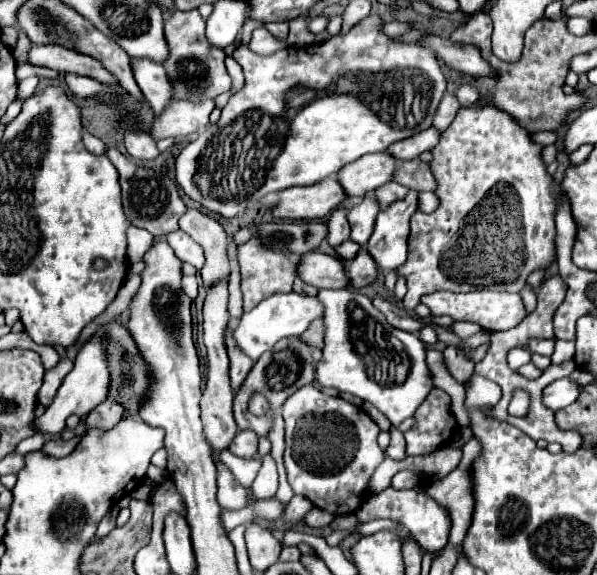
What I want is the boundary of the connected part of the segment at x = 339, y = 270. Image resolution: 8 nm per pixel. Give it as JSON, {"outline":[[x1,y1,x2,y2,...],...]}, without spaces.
{"outline":[[321,252,305,254,297,266,297,274,305,282,313,284,315,288,321,288,321,286,347,288,351,282,343,262,335,256,321,254]]}

